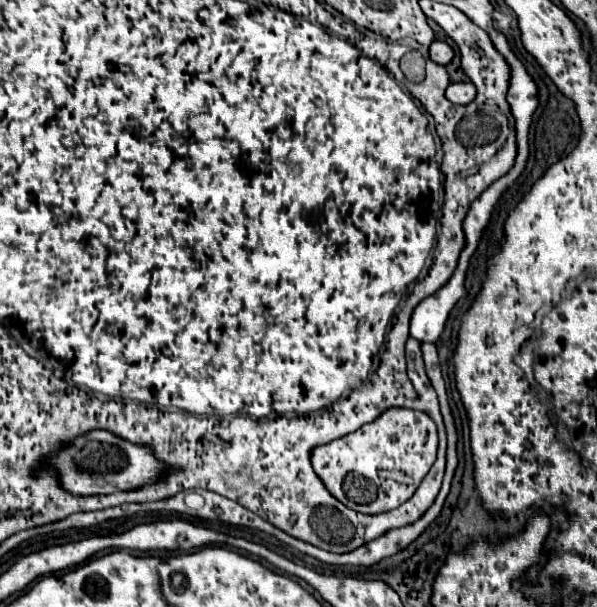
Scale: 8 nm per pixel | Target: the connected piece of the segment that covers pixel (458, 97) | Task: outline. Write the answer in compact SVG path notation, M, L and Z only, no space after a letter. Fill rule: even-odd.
M451 83L447 87L447 99L451 103L457 103L457 105L467 105L475 99L475 85L473 83Z

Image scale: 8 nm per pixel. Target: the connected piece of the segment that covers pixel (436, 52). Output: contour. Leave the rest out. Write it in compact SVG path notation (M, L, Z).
M433 41L431 49L429 49L429 55L431 55L431 59L435 63L447 65L447 63L451 63L451 59L453 59L455 53L453 53L453 49L445 41Z

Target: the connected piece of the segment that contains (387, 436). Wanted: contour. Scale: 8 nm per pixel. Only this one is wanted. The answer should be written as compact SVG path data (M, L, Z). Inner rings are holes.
M387 409L355 433L315 447L311 461L315 473L341 503L353 511L375 515L405 503L435 463L435 455L437 427L427 413L413 409Z

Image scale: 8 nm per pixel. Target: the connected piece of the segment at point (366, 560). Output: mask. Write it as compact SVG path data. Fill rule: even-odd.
M449 471L447 473L447 479L435 499L435 503L415 521L415 523L409 523L407 527L399 527L399 529L391 529L387 531L387 535L381 535L379 539L373 539L371 543L365 543L365 547L357 547L355 551L343 555L343 563L355 563L355 565L373 565L389 555L395 555L399 549L407 547L411 541L415 541L429 523L435 521L435 517L439 515L441 507L443 507L443 501L449 493L449 479L453 477L453 473Z

